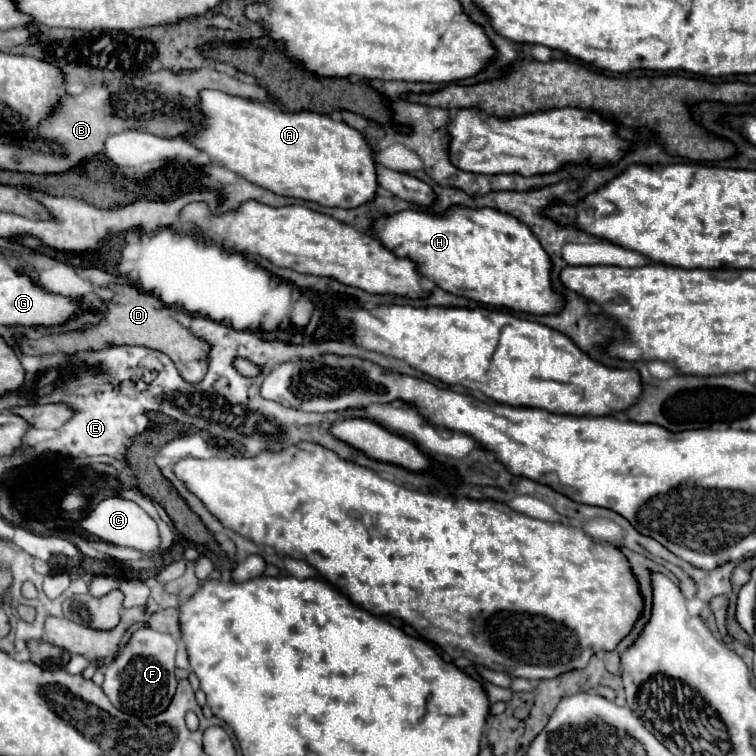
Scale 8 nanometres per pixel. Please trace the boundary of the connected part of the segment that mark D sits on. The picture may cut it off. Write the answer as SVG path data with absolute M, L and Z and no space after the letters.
M110 284L112 290L112 300L108 302L104 318L96 326L86 326L82 330L72 330L72 332L60 332L60 334L46 334L38 340L26 338L26 336L16 336L16 344L24 354L30 356L42 356L42 354L74 354L80 350L100 350L106 344L134 344L134 346L146 346L158 352L164 352L170 356L170 360L176 364L180 376L190 382L198 384L206 370L208 370L208 344L202 342L200 338L192 336L188 328L172 320L170 308L164 306L156 296L138 292L138 288L130 284Z

